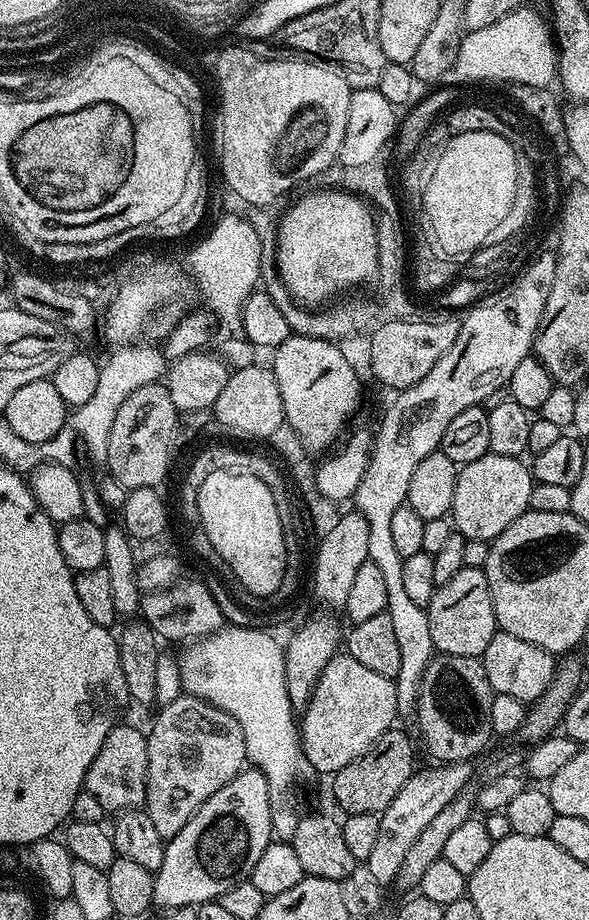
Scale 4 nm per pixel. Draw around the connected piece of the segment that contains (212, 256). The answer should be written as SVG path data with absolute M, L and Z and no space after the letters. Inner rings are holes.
M243 215L222 217L209 230L208 237L189 254L188 260L192 263L190 276L203 301L205 298L208 302L207 307L224 319L225 326L237 338L243 337L246 298L250 298L260 284L260 247L254 226L250 226Z

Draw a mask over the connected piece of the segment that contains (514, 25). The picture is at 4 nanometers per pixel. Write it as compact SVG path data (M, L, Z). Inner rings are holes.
M521 6L491 26L468 32L460 44L454 76L460 80L502 80L507 84L547 88L558 76L558 49L549 23ZM536 56L536 64L532 64Z

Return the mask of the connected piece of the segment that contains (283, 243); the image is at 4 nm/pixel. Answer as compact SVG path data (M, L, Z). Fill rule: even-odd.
M323 189L298 201L277 225L276 265L297 304L310 310L353 291L378 272L376 223L371 207L355 193Z

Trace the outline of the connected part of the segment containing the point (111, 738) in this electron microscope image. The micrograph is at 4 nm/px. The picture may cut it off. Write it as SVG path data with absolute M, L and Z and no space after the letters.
M118 722L106 734L102 750L94 758L84 779L84 788L98 802L102 802L105 813L119 814L136 810L143 805L146 794L146 774L148 773L148 737L145 729L135 728L132 724Z

